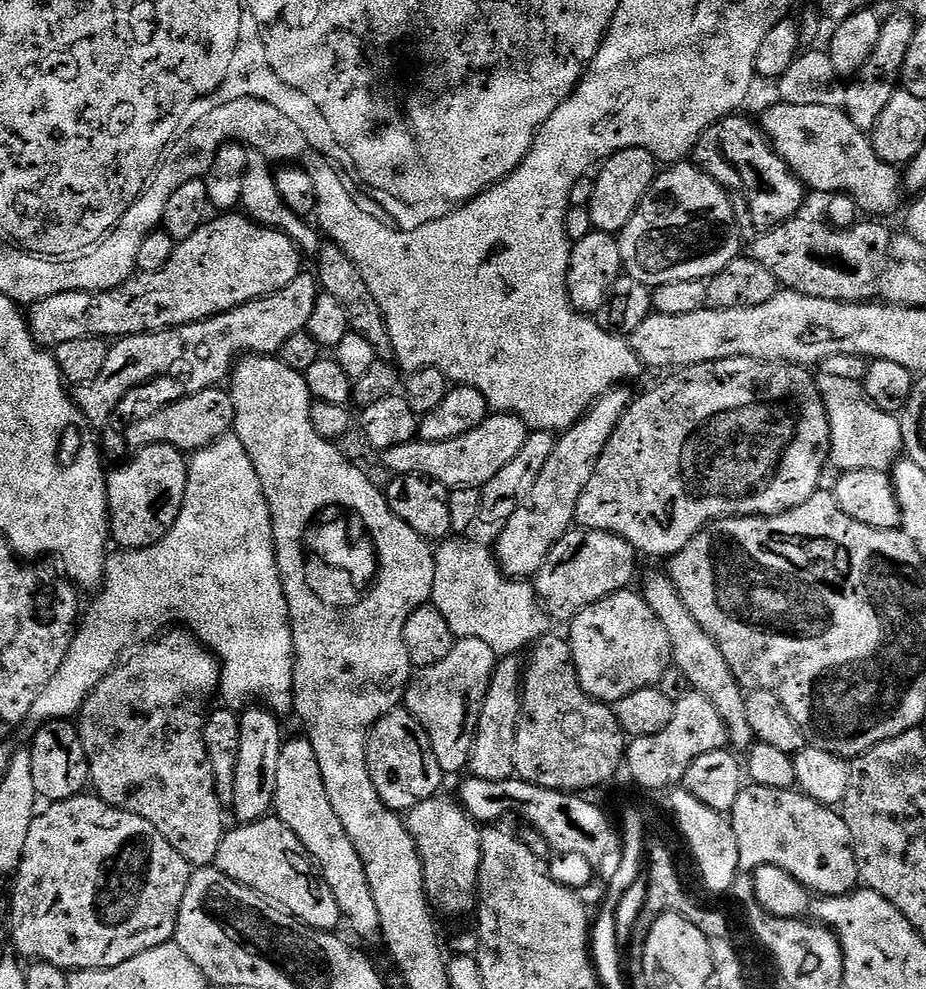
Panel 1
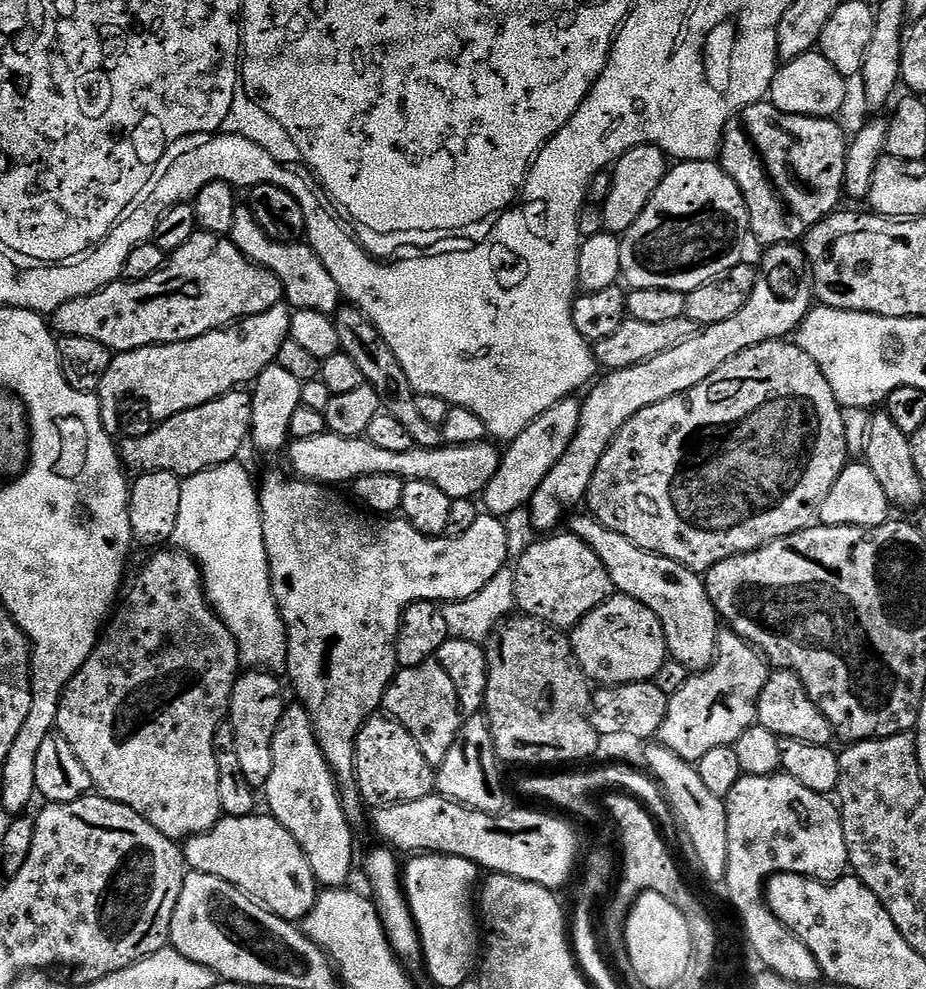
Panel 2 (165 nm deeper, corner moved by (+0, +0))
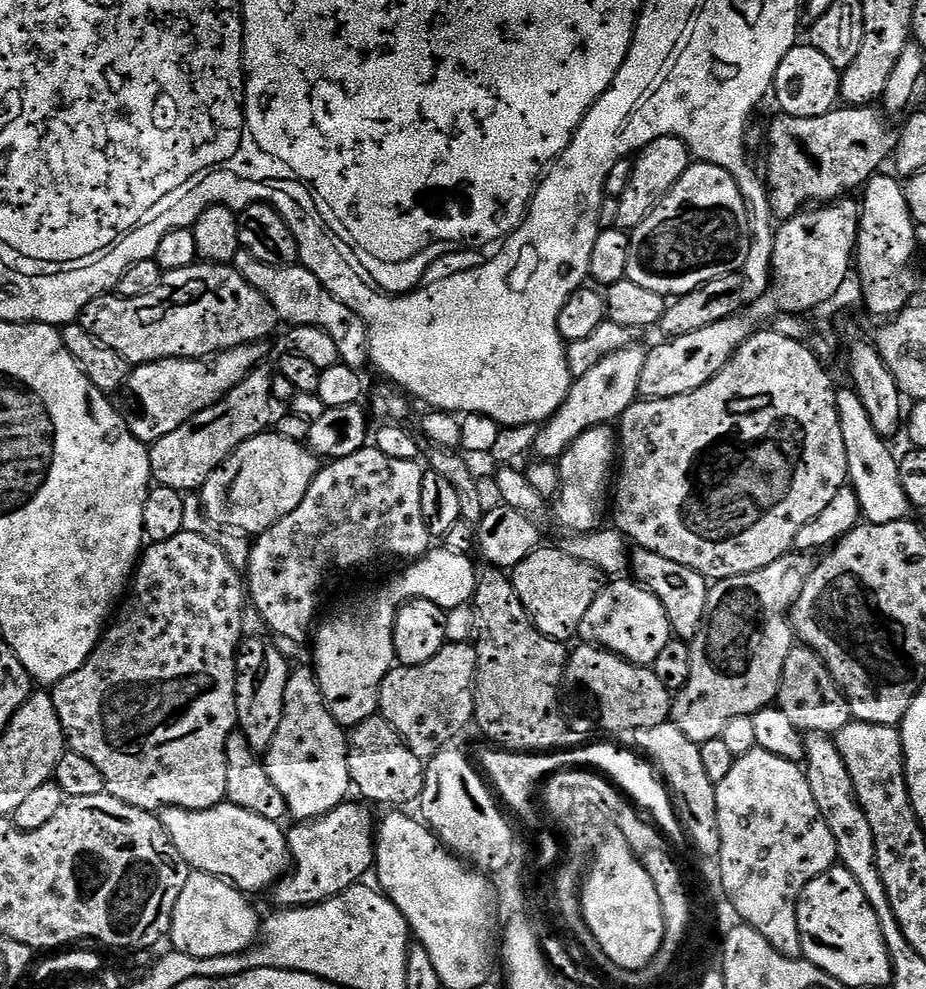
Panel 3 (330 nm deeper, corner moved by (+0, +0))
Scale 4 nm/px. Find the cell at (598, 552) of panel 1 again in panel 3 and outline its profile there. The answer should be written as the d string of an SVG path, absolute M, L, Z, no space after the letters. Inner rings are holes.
M537 546L534 551L516 567L511 569L512 585L522 598L522 606L546 638L554 638L561 642L568 642L580 631L582 618L586 618L586 610L598 598L602 587L602 574L594 566L586 562L578 562L578 558L570 558L559 546L544 548Z

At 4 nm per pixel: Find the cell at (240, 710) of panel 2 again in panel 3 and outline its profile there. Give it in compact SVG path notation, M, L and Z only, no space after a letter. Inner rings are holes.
M252 634L241 643L236 662L236 719L238 731L244 735L246 742L258 754L268 751L270 742L274 742L274 734L278 734L278 722L282 722L282 706L286 698L286 682L290 675L288 660L271 644L271 639L263 640L263 635Z

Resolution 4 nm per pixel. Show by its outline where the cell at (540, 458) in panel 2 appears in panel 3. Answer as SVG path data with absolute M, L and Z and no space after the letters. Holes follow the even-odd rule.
M634 342L629 348L623 348L602 358L602 362L594 366L594 370L575 377L566 402L562 402L557 412L544 420L542 427L537 431L535 455L541 460L559 461L564 451L574 442L574 438L586 434L586 430L591 428L608 426L619 421L622 413L636 403L640 396L642 366L647 357L645 345Z

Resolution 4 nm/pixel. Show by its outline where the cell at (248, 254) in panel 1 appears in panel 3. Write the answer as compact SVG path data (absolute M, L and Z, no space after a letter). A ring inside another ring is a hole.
M195 262L184 269L165 271L150 294L142 294L138 298L105 294L94 298L80 311L78 322L98 342L110 346L110 350L122 354L129 365L135 366L170 358L202 358L234 346L264 342L276 324L281 323L281 318L274 306L270 306L270 302L266 302L266 298L258 294L258 290L254 290L254 286L250 286L250 282L246 282L232 264Z

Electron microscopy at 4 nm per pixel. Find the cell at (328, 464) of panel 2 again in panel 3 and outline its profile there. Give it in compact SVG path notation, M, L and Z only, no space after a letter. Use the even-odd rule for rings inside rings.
M275 430L263 432L261 436L250 438L230 454L230 458L199 489L198 499L203 507L204 515L209 521L221 524L224 530L235 530L240 534L259 534L274 526L290 510L298 510L298 502L306 498L306 490L310 490L310 482L319 474L322 464L315 452L301 441L291 440Z

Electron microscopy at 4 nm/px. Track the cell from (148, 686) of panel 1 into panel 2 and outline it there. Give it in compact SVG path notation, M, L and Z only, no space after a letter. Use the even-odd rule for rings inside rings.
M168 550L157 551L160 552L157 556L152 556L145 562L144 569L137 574L136 581L128 592L128 597L126 597L127 592L123 597L122 607L109 619L102 633L102 639L90 654L90 658L86 658L82 670L78 670L78 674L74 674L74 678L66 686L62 694L62 702L58 706L55 731L60 732L62 738L66 738L66 742L70 742L74 754L78 754L78 762L86 766L86 774L90 774L92 787L99 795L122 806L130 806L130 810L146 818L146 822L150 822L154 830L158 830L166 838L183 842L189 836L210 831L222 819L218 798L218 762L214 754L214 738L228 715L232 691L242 675L242 661L234 634L230 634L227 626L220 621L220 615L208 602L208 593L204 590L204 578L200 574L199 564L186 552L164 551Z

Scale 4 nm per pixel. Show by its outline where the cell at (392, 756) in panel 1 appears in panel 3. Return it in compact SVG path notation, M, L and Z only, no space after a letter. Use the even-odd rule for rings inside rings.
M379 714L371 716L351 729L347 733L347 738L348 769L352 779L352 788L355 791L360 791L365 796L361 797L369 805L392 804L388 806L404 806L400 804L415 805L419 801L424 785L425 761L420 760L418 754L414 754L414 750L410 750L410 746L406 746L406 742L400 737L398 730L394 730L394 726L390 726L390 722L386 722L383 716Z

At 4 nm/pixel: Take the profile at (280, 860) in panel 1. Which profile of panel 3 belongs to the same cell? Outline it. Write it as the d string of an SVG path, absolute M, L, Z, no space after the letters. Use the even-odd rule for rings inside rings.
M227 802L210 810L165 808L159 813L162 826L189 869L221 876L245 894L264 892L280 883L290 868L288 838L277 821L258 818Z

